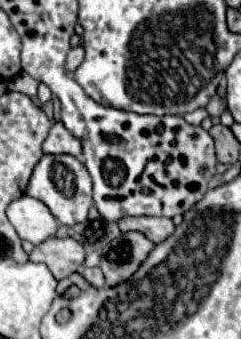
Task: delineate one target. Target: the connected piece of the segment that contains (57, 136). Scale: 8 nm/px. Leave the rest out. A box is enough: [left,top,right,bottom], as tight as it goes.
[43,123,81,159]

